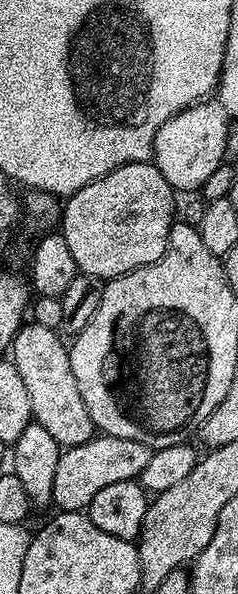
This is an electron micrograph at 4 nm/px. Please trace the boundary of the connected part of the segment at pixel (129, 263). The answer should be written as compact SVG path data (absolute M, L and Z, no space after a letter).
M153 162L125 164L74 192L61 205L60 231L64 242L68 242L68 250L72 250L72 258L76 258L79 273L83 276L98 276L105 282L156 262L164 254L170 227L176 222L174 196L175 188L166 181L164 174L160 174Z

